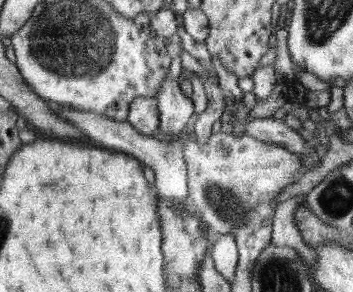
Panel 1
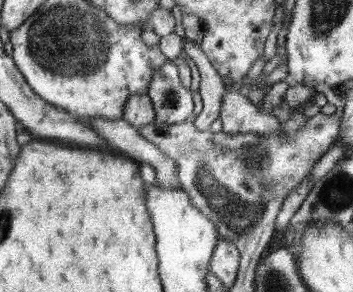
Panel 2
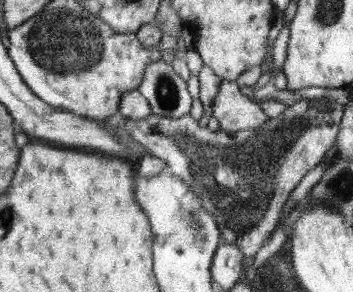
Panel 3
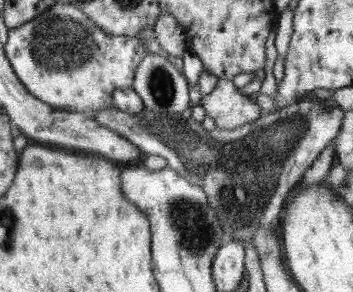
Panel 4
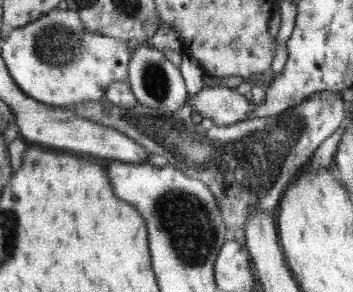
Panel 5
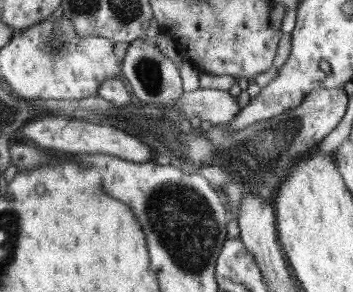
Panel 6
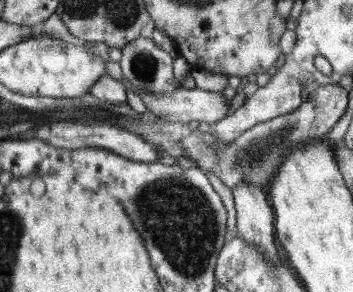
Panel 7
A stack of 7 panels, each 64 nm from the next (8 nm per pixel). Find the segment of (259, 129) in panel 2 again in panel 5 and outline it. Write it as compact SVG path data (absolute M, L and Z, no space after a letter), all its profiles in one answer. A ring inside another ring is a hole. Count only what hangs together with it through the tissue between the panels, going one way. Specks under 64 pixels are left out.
M225 86L203 88L189 96L187 104L191 112L199 112L201 118L209 118L215 126L239 124L255 108L249 98L235 94L235 90Z

